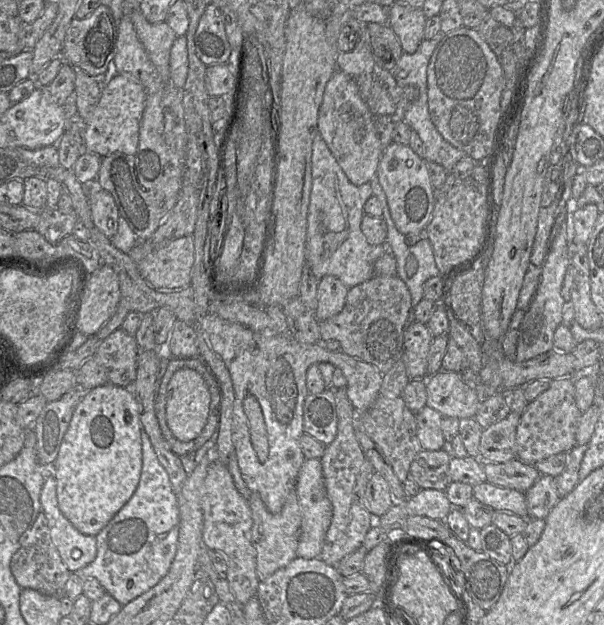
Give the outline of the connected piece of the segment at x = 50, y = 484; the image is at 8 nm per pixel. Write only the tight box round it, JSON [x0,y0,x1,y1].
[40,476,97,573]

